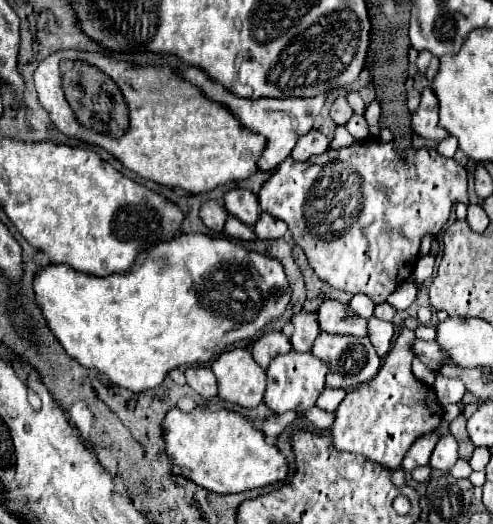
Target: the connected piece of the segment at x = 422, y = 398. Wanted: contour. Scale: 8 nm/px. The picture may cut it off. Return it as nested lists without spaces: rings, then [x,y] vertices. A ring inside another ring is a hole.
[[[402,327],[394,347],[382,359],[382,367],[374,381],[354,387],[338,405],[332,439],[340,451],[364,455],[388,469],[394,469],[402,463],[406,449],[410,449],[420,435],[434,431],[442,421],[442,407],[436,401],[436,393],[418,381],[410,371],[414,359],[410,345],[414,337],[412,329]]]

